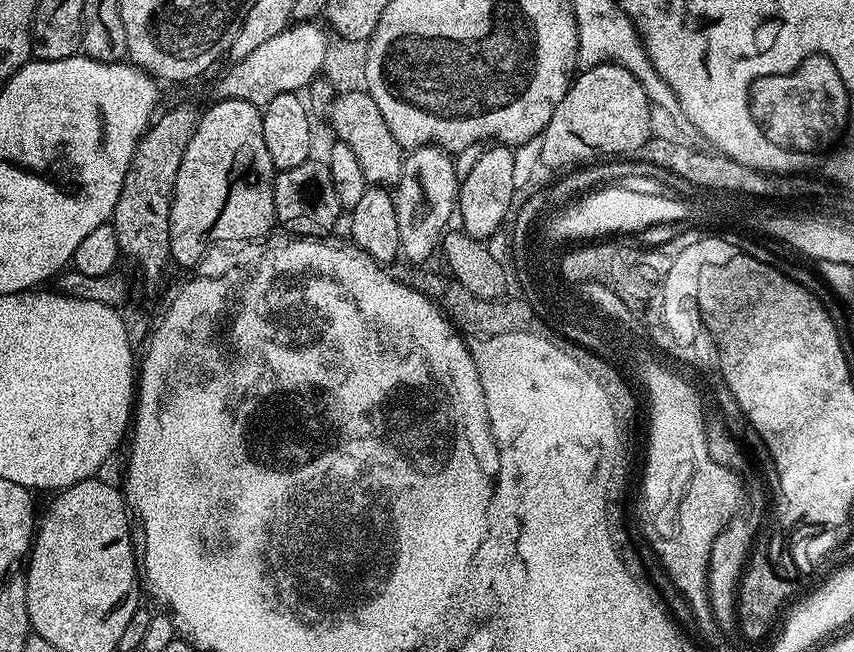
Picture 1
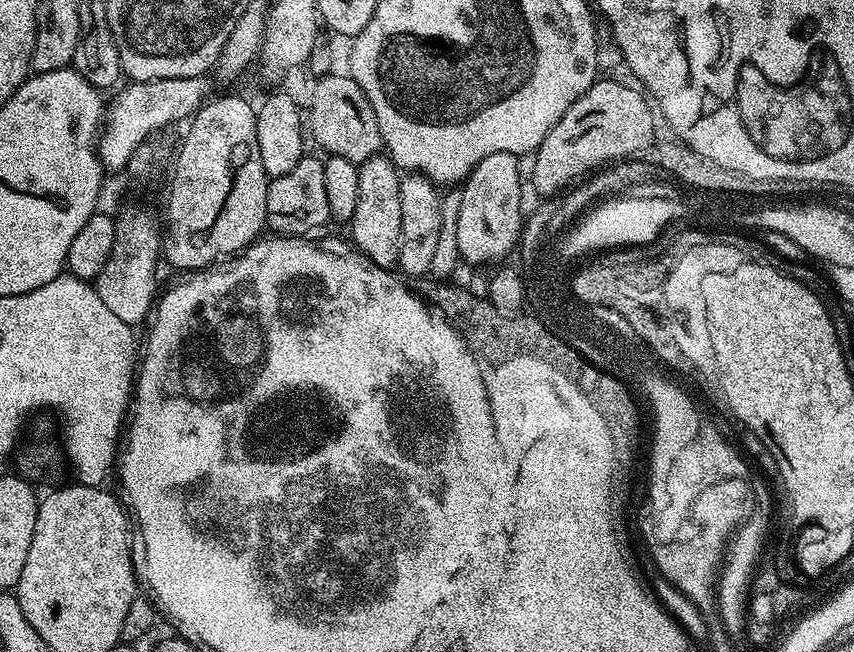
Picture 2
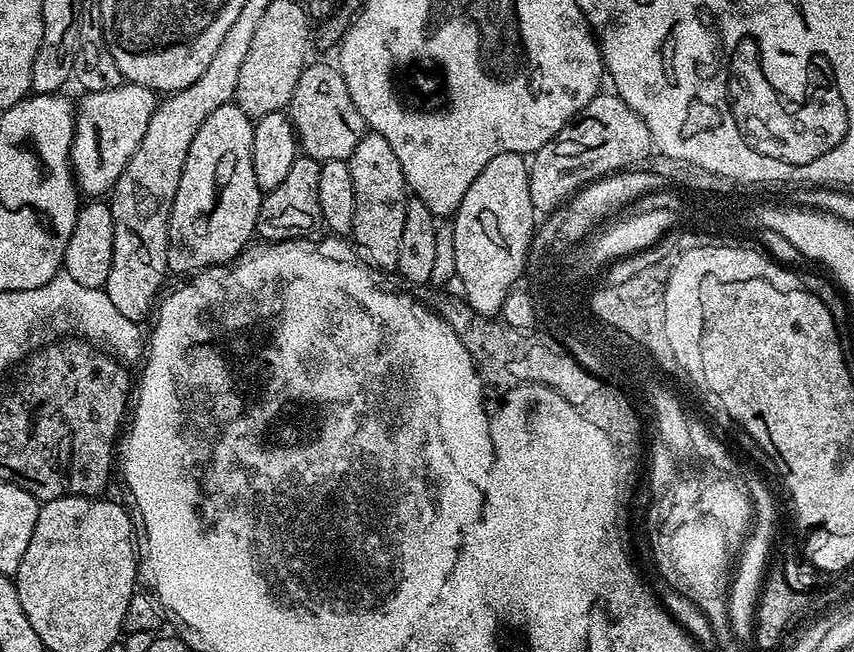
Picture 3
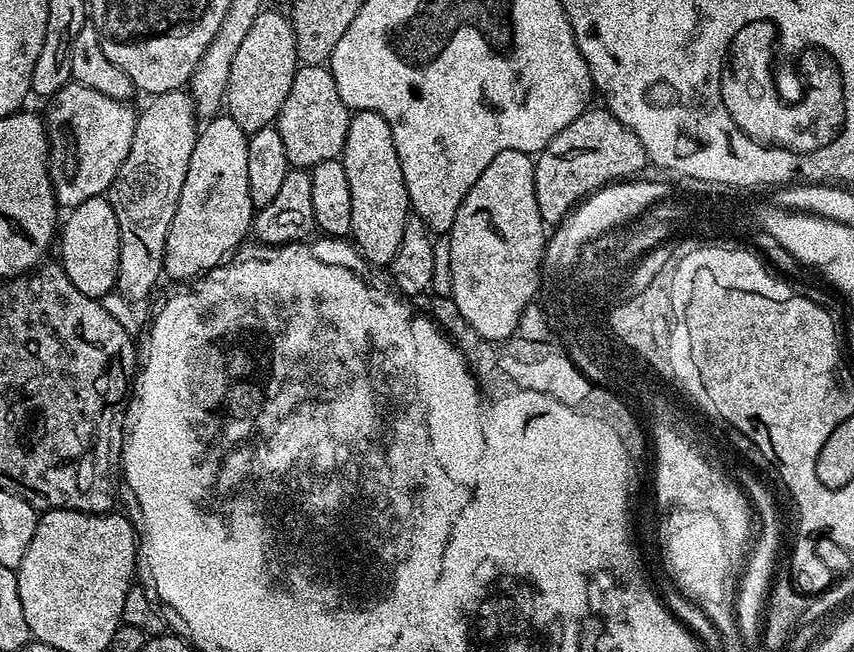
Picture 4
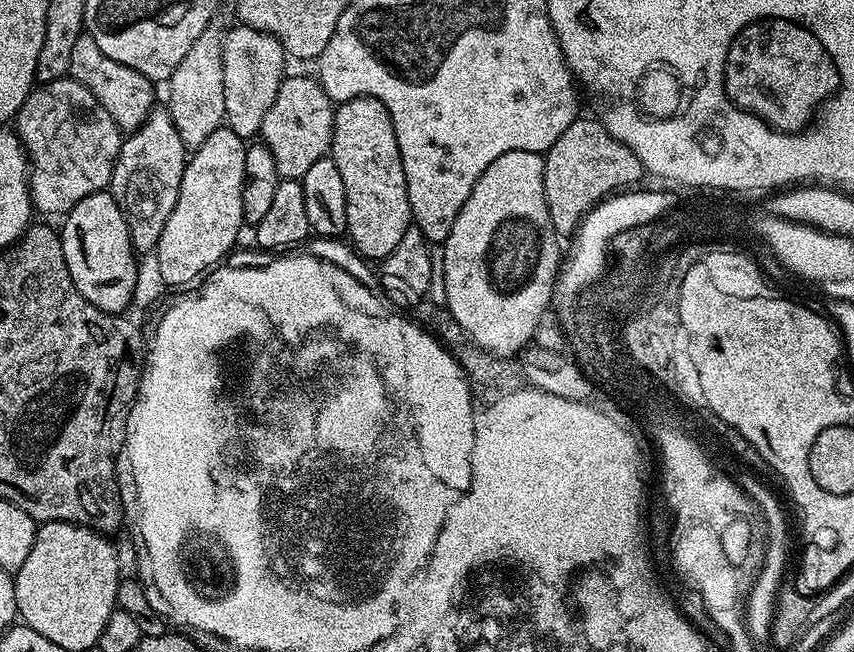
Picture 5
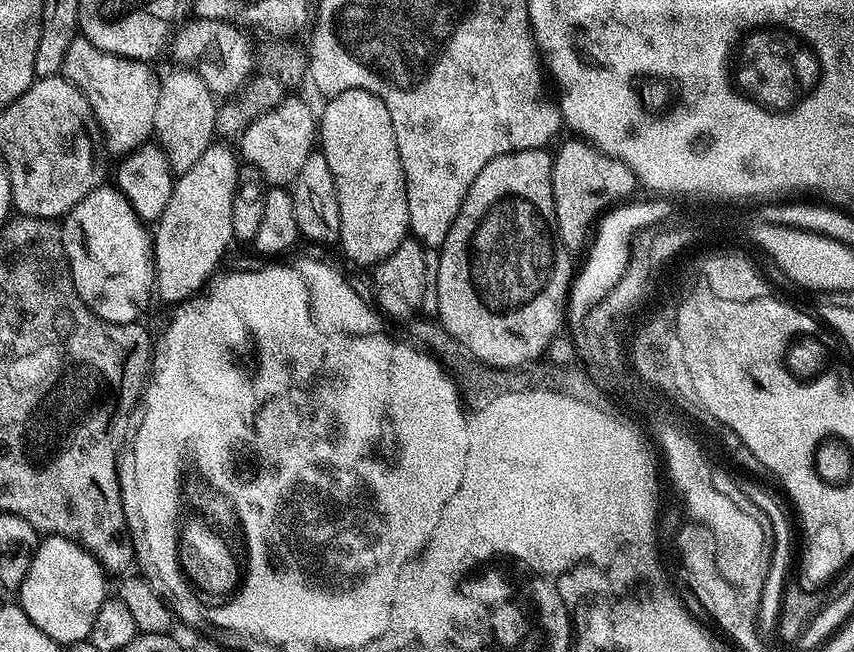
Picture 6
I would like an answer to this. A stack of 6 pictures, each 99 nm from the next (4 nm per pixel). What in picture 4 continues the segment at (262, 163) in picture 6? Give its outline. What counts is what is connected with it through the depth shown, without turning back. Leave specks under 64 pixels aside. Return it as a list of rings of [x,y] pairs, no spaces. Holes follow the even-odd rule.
[[[305,64],[297,67],[294,82],[290,82],[290,94],[286,94],[274,126],[282,134],[289,165],[296,170],[311,170],[318,162],[335,160],[343,153],[351,121],[350,110],[342,102],[342,94],[338,94],[331,67]]]

